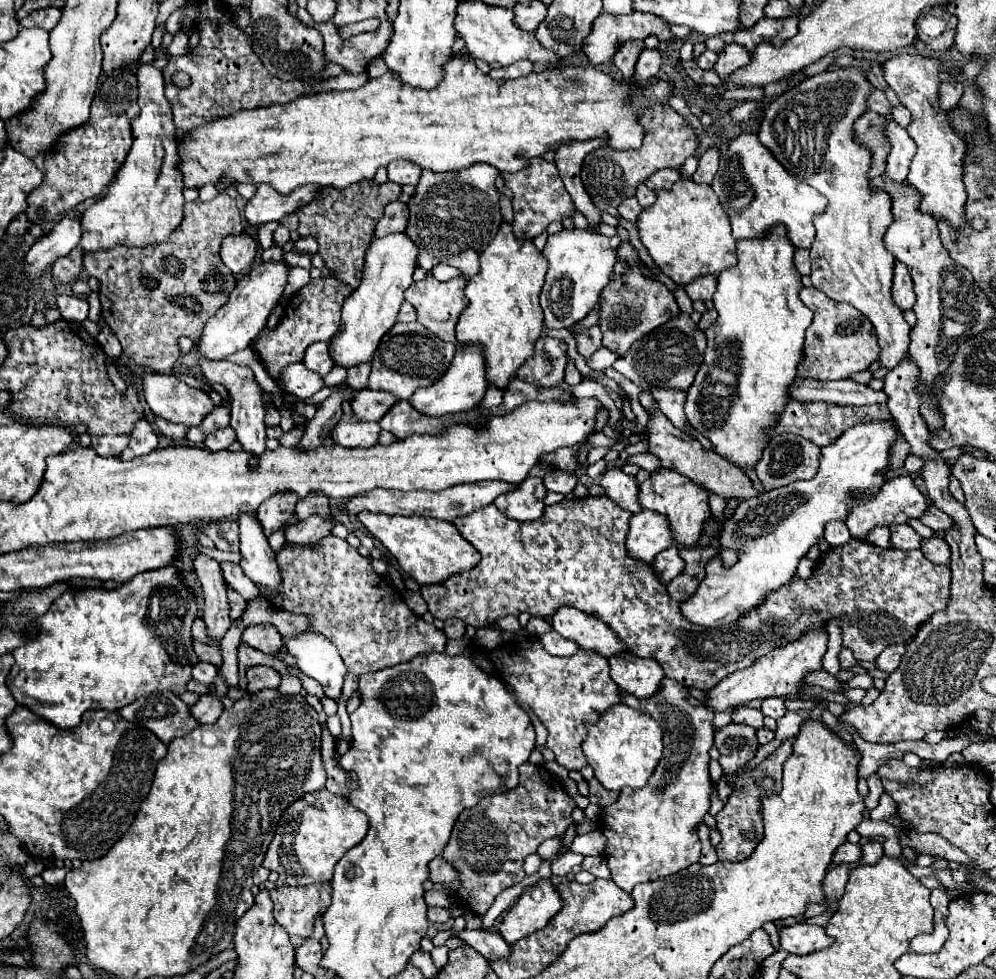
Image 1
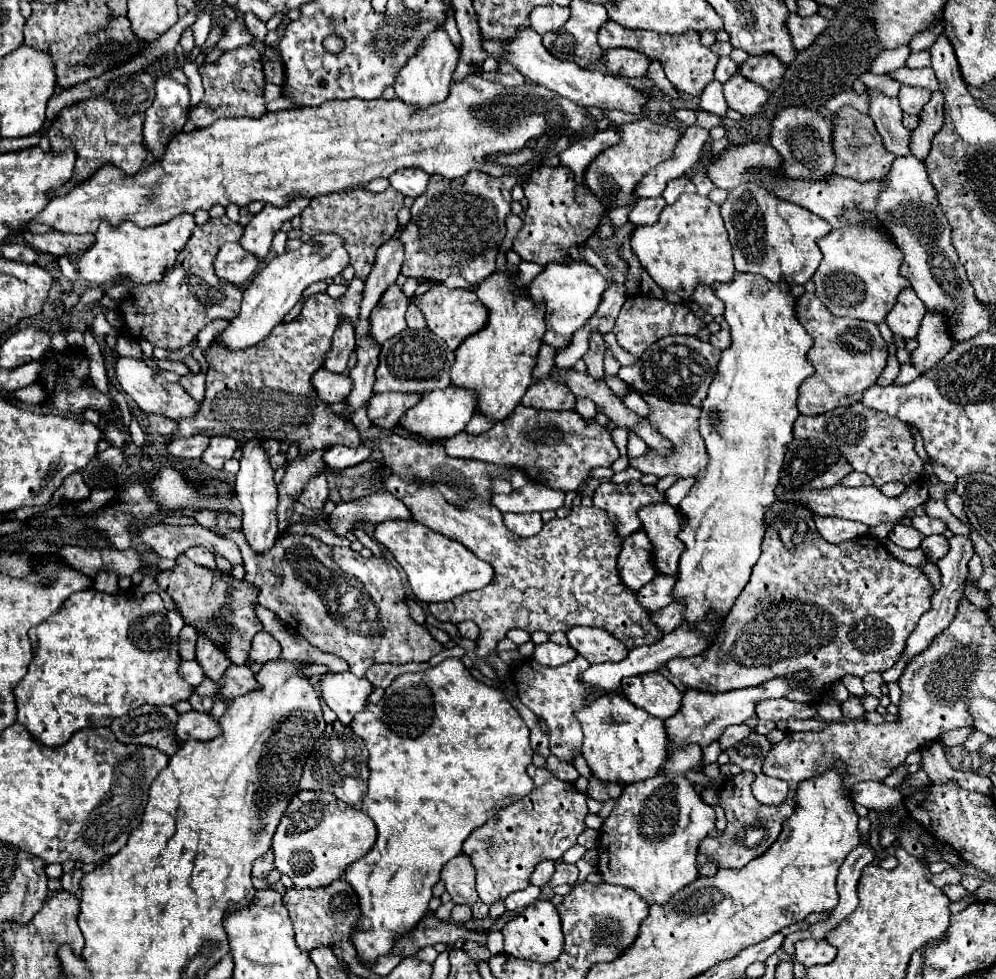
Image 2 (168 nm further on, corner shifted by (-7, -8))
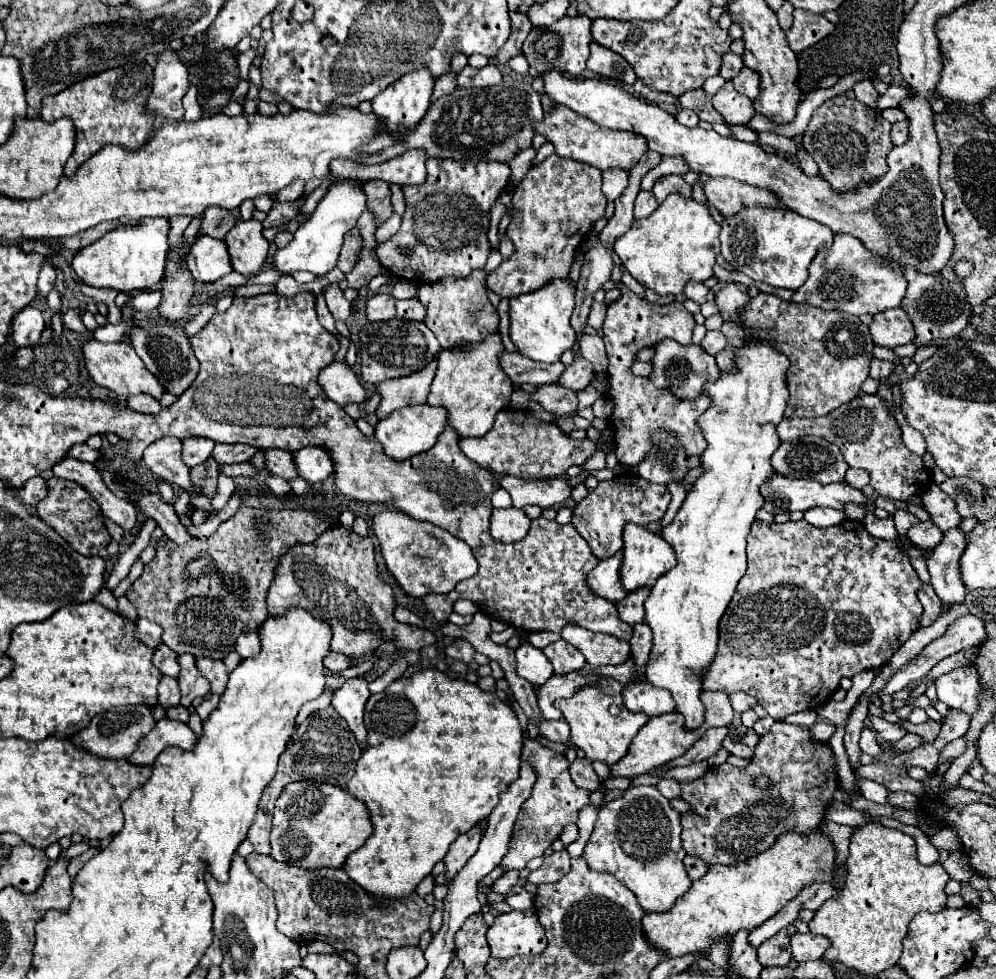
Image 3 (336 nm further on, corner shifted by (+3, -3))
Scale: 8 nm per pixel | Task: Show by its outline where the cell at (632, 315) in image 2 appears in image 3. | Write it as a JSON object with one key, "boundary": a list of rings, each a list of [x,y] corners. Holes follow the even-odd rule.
{"boundary":[[[622,286],[622,296],[608,306],[606,320],[602,324],[604,332],[604,344],[608,352],[608,386],[606,396],[614,404],[612,416],[608,420],[608,426],[612,430],[612,438],[616,444],[616,456],[620,464],[636,466],[650,450],[650,434],[658,428],[672,430],[680,436],[688,456],[702,454],[706,450],[706,438],[702,438],[702,430],[698,430],[698,416],[702,416],[710,408],[710,396],[700,394],[698,398],[678,398],[670,394],[670,390],[658,390],[648,378],[640,378],[632,374],[632,364],[636,360],[636,352],[648,346],[656,346],[664,338],[672,338],[684,346],[690,346],[692,342],[692,330],[696,322],[692,314],[680,304],[672,302],[666,306],[650,304],[636,294],[632,294],[628,288]]]}

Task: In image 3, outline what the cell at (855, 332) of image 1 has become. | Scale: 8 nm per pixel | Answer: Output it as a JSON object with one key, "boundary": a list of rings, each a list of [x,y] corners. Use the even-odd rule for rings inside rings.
{"boundary":[[[760,292],[746,304],[736,322],[724,322],[722,332],[728,338],[728,344],[716,356],[720,370],[738,370],[734,366],[736,350],[740,350],[748,340],[770,342],[790,360],[790,368],[786,370],[786,384],[790,390],[784,414],[786,418],[826,416],[856,398],[862,382],[868,378],[868,364],[874,350],[872,336],[858,316],[850,316],[842,310],[822,310],[810,304],[794,304]]]}

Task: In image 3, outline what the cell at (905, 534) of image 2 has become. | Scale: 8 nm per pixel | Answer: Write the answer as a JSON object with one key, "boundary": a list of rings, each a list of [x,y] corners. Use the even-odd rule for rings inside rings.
{"boundary":[[[868,512],[862,522],[864,522],[866,530],[868,530],[872,536],[876,536],[876,538],[884,538],[884,540],[896,540],[896,538],[898,538],[898,532],[894,530],[892,518],[878,520],[872,512]]]}

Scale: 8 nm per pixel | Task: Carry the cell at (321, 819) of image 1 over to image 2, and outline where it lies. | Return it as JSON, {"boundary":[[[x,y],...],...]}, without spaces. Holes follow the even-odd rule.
{"boundary":[[[300,791],[292,797],[288,809],[284,811],[284,817],[276,829],[274,841],[272,841],[272,851],[276,855],[274,865],[280,873],[288,875],[294,885],[298,887],[324,887],[330,885],[332,881],[340,879],[346,867],[360,857],[364,857],[376,841],[376,827],[374,821],[362,813],[360,809],[354,809],[346,805],[344,801],[336,799],[332,793],[322,793],[322,791]]]}

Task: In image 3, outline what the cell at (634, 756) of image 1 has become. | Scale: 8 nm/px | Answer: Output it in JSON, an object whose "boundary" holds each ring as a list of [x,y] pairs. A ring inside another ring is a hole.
{"boundary":[[[600,676],[596,684],[586,684],[574,692],[570,698],[558,698],[554,706],[562,712],[564,720],[570,724],[572,730],[572,742],[586,752],[588,760],[600,760],[608,766],[616,764],[620,758],[628,754],[632,738],[638,734],[638,730],[648,722],[646,714],[634,714],[626,710],[622,702],[622,684],[610,678]]]}

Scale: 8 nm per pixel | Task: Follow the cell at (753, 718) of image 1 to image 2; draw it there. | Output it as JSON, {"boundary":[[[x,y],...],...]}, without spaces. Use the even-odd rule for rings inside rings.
{"boundary":[[[742,723],[742,725],[732,725],[732,727],[728,727],[728,729],[722,733],[720,745],[722,745],[722,749],[732,747],[734,743],[738,743],[738,741],[744,739],[744,737],[748,737],[750,733],[752,733],[752,729],[750,729],[746,723]]]}

